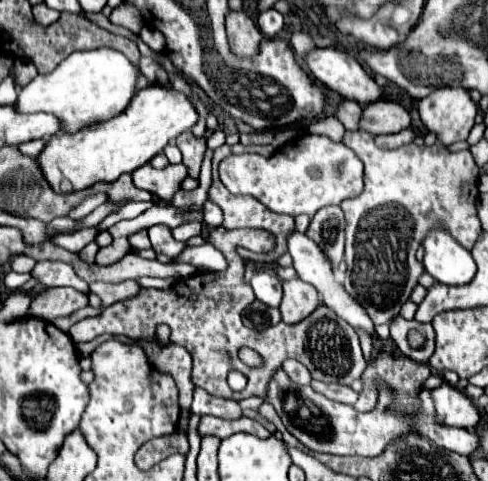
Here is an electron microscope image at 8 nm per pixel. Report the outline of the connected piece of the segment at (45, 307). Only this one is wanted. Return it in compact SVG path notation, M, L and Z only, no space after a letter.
M47 288L35 296L29 316L53 322L57 316L69 316L87 304L87 294L75 288Z

